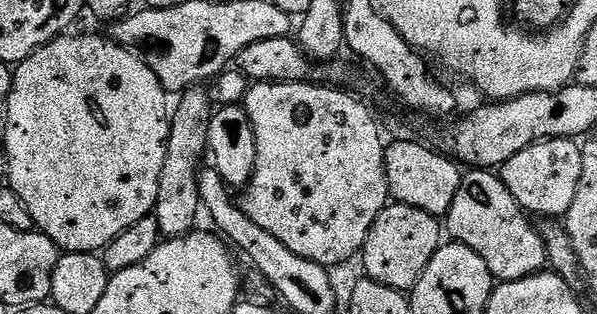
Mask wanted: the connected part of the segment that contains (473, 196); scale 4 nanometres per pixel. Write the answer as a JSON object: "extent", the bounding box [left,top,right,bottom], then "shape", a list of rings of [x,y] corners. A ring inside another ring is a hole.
{"extent":[444,169,547,282],"shape":[[[489,169],[463,172],[460,191],[456,191],[456,199],[452,199],[452,207],[446,212],[444,229],[451,242],[476,251],[484,259],[495,282],[524,279],[547,268],[544,239],[526,210],[512,199],[512,191],[504,187],[497,172]]]}

